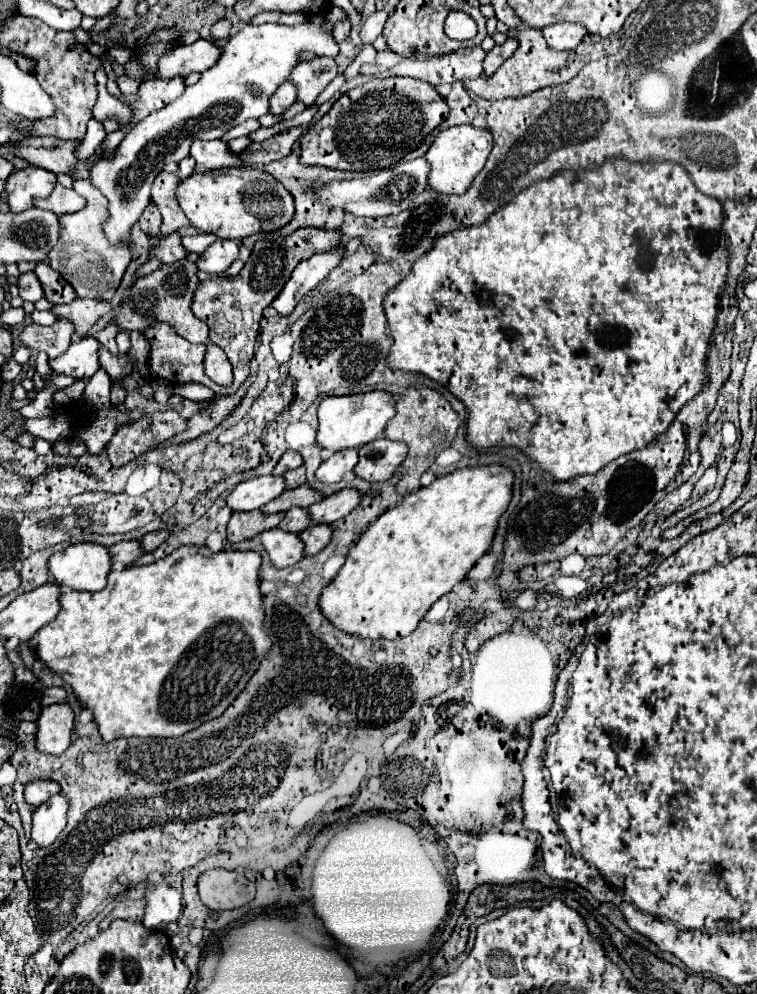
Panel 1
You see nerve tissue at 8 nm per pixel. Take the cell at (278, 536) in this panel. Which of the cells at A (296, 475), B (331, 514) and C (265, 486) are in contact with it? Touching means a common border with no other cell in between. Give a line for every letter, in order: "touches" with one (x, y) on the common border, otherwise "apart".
A: apart
B: apart
C: apart

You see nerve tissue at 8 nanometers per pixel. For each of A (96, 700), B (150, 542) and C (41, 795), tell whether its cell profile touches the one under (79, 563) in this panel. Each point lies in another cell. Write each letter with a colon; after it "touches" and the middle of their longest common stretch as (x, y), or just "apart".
A: touches (89, 591)
B: apart
C: apart

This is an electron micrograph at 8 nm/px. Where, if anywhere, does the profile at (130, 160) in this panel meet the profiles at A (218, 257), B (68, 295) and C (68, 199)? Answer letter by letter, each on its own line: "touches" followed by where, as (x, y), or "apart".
A: apart
B: apart
C: apart

